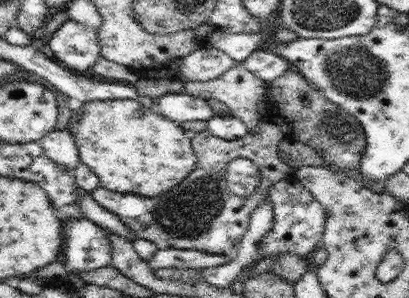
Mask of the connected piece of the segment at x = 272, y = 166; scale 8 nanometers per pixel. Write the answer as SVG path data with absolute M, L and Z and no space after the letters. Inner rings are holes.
M268 128L265 132L247 133L231 141L217 137L208 129L204 129L190 139L196 155L196 167L173 191L161 197L149 198L136 194L119 195L105 187L97 187L90 192L91 197L101 207L119 217L119 220L133 232L135 240L153 242L157 250L195 249L213 255L227 255L248 231L249 220L259 203L268 199L269 187L279 180L295 175L295 168L288 167L278 154L279 144L285 138L283 132ZM237 157L250 159L260 171L260 185L249 197L233 195L226 183L227 167Z

